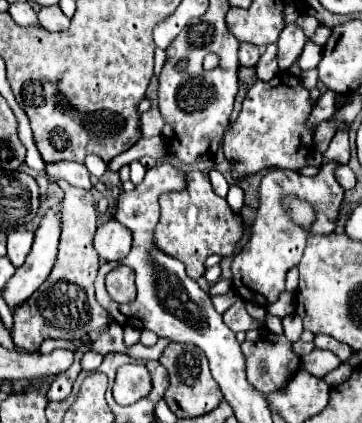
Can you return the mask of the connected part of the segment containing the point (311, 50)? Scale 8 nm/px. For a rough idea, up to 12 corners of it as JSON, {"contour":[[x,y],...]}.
{"contour":[[308,41],[300,55],[302,71],[314,69],[322,57],[322,47]]}

